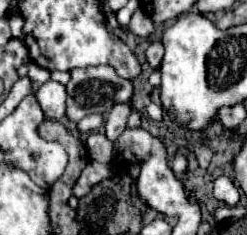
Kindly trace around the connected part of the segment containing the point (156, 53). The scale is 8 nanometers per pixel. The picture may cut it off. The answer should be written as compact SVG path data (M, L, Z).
M152 41L152 43L148 45L148 49L146 49L146 61L148 61L148 65L150 65L152 69L158 69L162 57L164 57L164 47L162 47L162 43L160 43L160 41Z

